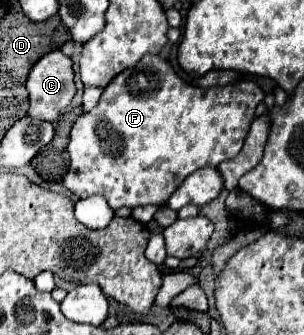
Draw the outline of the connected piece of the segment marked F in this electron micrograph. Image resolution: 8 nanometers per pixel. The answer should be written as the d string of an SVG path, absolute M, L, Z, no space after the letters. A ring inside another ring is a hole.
M144 55L140 63L120 71L120 75L104 87L102 97L92 111L82 113L74 121L68 143L70 167L62 183L80 199L96 193L104 195L112 209L166 203L188 175L206 165L218 167L218 163L238 155L262 99L262 89L250 79L226 87L202 89L188 85L178 77L172 65L158 55Z

